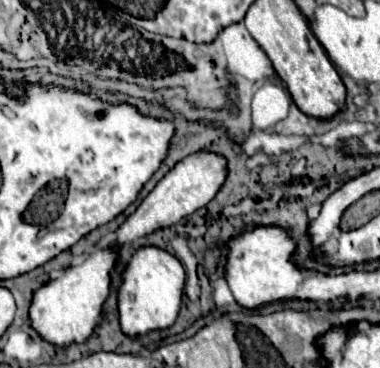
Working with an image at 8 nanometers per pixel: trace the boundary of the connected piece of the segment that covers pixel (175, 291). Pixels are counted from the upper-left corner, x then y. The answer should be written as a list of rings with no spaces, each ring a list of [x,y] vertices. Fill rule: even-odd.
[[[140,247],[132,257],[132,267],[124,273],[124,281],[118,291],[122,333],[128,335],[130,339],[136,339],[150,331],[172,327],[180,311],[182,289],[184,289],[182,263],[174,255],[158,247]]]

